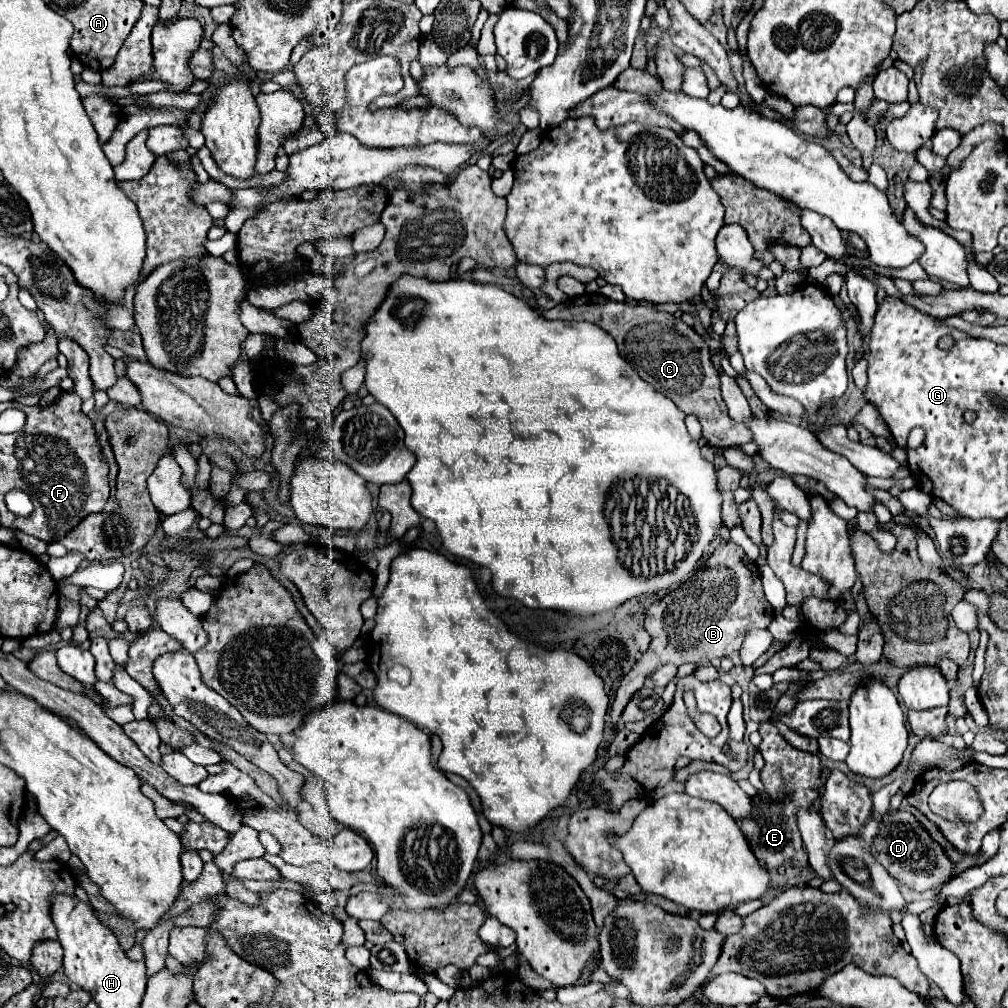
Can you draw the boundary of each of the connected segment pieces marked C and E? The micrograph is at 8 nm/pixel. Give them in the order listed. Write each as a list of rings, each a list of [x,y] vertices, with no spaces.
[[[583,294],[577,298],[567,298],[553,310],[543,312],[547,320],[585,320],[595,322],[605,332],[613,336],[619,346],[621,356],[637,370],[637,374],[649,382],[655,390],[669,396],[677,408],[685,414],[697,414],[703,436],[709,440],[707,444],[713,448],[729,448],[743,446],[753,442],[753,434],[737,422],[733,422],[727,414],[727,406],[721,398],[721,382],[719,372],[711,362],[709,346],[697,330],[685,326],[673,314],[645,308],[645,306],[629,306],[627,302],[615,302],[597,294]]]
[[[761,722],[759,724],[759,734],[763,742],[759,744],[759,750],[765,758],[765,768],[761,772],[765,792],[753,800],[753,812],[739,820],[741,832],[751,844],[751,850],[755,852],[757,860],[771,868],[779,868],[783,864],[797,864],[805,866],[805,848],[801,842],[801,834],[797,830],[797,820],[795,820],[795,810],[797,808],[807,808],[813,804],[815,798],[819,798],[821,792],[821,760],[819,754],[803,752],[793,748],[771,722]]]

